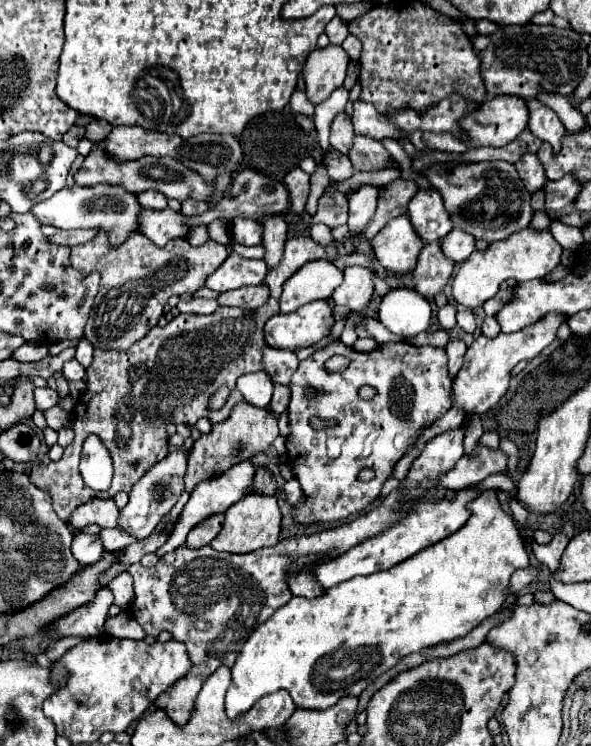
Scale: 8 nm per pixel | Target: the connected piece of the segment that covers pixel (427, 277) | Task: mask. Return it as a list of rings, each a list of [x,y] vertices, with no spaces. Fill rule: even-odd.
[[[440,243],[424,245],[418,257],[418,267],[412,273],[416,285],[414,289],[424,297],[434,299],[448,283],[452,275],[452,267],[454,263],[442,255]]]

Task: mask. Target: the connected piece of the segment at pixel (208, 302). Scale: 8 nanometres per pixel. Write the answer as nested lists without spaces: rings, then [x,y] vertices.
[[[192,297],[190,301],[180,301],[178,309],[184,313],[212,313],[218,309],[218,303],[216,303],[216,299]]]

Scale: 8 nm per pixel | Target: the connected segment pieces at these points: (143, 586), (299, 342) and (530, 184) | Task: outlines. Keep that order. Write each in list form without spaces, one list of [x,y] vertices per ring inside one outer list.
[[[476,443],[470,455],[460,457],[458,463],[450,471],[442,473],[438,483],[434,487],[428,487],[420,497],[404,499],[402,497],[404,491],[402,487],[398,487],[382,501],[380,507],[372,509],[370,513],[346,525],[332,527],[312,535],[288,537],[276,543],[274,547],[264,547],[260,551],[252,551],[244,555],[218,553],[212,547],[188,549],[182,545],[176,551],[160,557],[160,561],[152,567],[144,567],[140,563],[130,565],[126,571],[134,577],[134,593],[136,593],[130,613],[142,625],[146,635],[158,637],[162,629],[170,631],[176,641],[182,641],[186,645],[188,657],[192,661],[192,671],[180,683],[176,683],[176,687],[160,695],[160,699],[156,699],[156,707],[166,709],[170,719],[174,719],[174,723],[178,725],[188,721],[188,711],[192,709],[192,703],[202,689],[202,683],[220,665],[232,667],[248,637],[262,623],[266,623],[276,613],[276,609],[284,607],[294,597],[288,591],[288,575],[290,575],[288,569],[292,563],[296,563],[306,555],[318,555],[320,557],[318,563],[336,559],[342,553],[350,551],[352,547],[364,543],[366,539],[372,539],[388,531],[392,525],[400,523],[420,501],[424,499],[440,501],[448,493],[478,483],[488,475],[506,471],[506,465],[508,465],[508,455],[502,449],[490,449],[482,443]]]
[[[312,301],[294,313],[278,313],[272,319],[268,319],[264,327],[266,345],[290,351],[310,347],[318,343],[322,337],[330,335],[334,323],[336,319],[330,301]]]
[[[526,153],[526,155],[522,155],[520,161],[516,163],[516,169],[518,169],[520,179],[524,181],[524,187],[526,187],[530,193],[542,189],[544,183],[548,181],[546,171],[544,171],[544,165],[542,165],[542,161],[538,159],[536,153]]]

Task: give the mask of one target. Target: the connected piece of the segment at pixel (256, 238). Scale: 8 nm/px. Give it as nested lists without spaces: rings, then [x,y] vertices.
[[[246,217],[232,219],[232,241],[240,245],[260,245],[262,241],[262,223]]]

